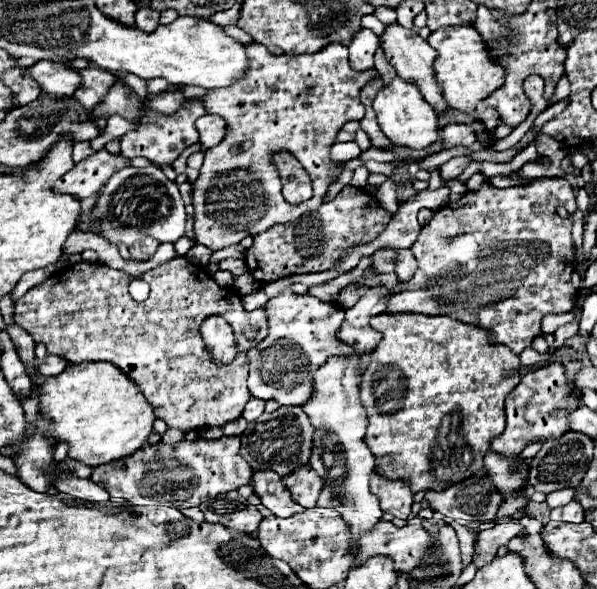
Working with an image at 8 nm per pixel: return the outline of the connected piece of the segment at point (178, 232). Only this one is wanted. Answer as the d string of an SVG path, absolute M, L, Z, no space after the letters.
M130 166L116 172L100 190L90 224L98 228L100 234L114 246L132 246L144 240L144 236L152 236L158 242L176 242L184 236L186 212L178 184L168 180L158 166Z

